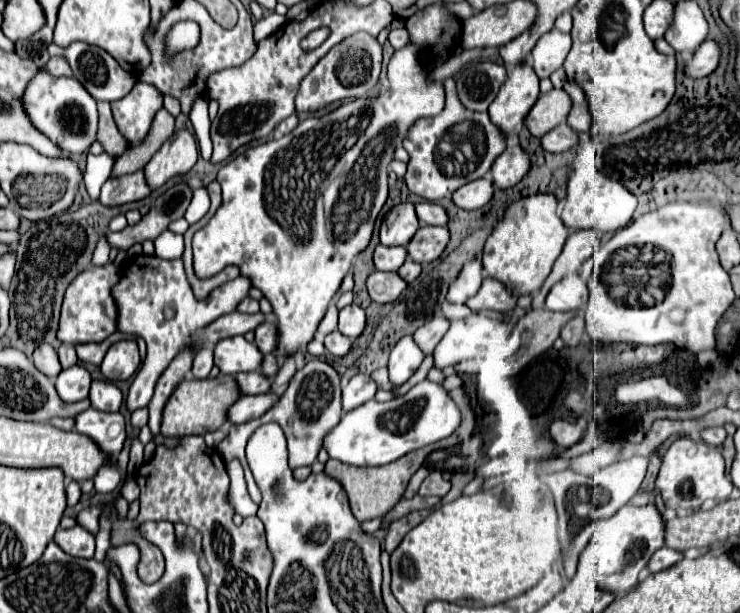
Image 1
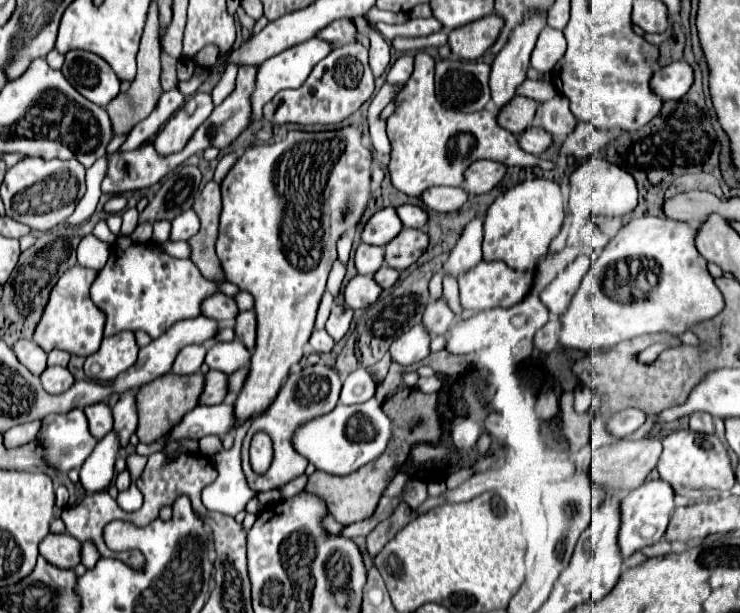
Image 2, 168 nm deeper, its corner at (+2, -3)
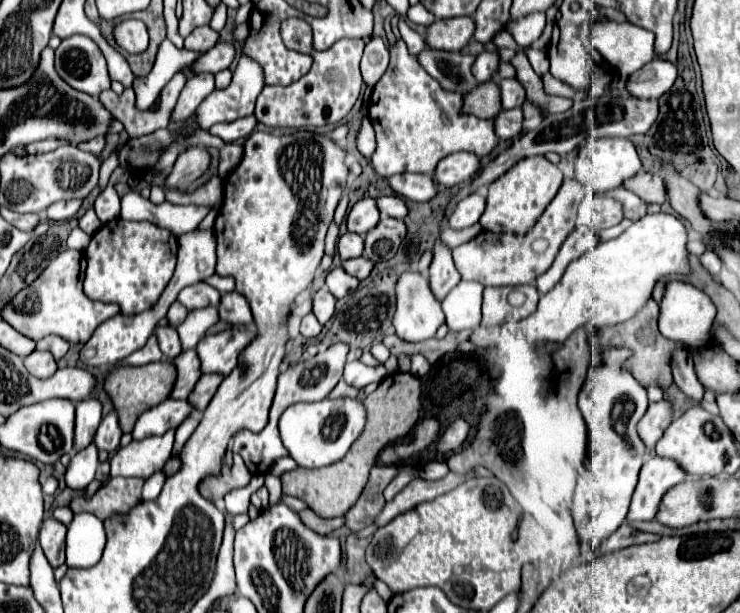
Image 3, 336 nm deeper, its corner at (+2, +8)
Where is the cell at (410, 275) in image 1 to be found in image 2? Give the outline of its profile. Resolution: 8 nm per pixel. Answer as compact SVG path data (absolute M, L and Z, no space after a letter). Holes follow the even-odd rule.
M383 266L377 274L375 274L375 280L381 288L391 288L393 284L397 284L397 276L399 276L399 270L395 268L389 268L389 266Z

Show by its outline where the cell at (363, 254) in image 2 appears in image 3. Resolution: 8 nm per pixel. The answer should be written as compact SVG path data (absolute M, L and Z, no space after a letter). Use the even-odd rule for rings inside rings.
M345 233L339 235L337 241L337 255L341 259L353 259L353 257L361 257L363 253L363 237L357 233Z

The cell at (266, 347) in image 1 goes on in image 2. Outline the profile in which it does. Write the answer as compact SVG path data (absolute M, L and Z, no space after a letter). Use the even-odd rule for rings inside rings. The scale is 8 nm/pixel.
M239 312L237 324L235 324L235 334L247 346L247 350L253 352L255 338L257 338L257 318L255 318L255 312Z

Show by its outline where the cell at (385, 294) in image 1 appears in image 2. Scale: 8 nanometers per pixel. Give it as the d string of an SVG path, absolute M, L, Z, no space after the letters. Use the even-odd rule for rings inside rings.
M357 274L345 288L343 288L343 294L345 294L345 302L357 310L357 308L367 308L371 304L377 302L377 298L381 296L383 288L373 280L373 276L361 276Z

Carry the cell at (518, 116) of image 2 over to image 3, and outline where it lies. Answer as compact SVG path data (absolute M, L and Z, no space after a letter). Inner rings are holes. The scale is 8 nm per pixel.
M493 81L479 83L477 89L471 89L469 93L465 93L461 111L481 117L481 119L493 119L501 111L497 83Z

